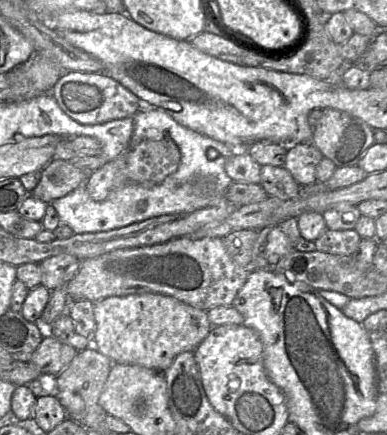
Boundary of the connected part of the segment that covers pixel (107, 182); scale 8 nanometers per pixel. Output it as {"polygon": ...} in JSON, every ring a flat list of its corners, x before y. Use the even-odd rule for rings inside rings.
{"polygon":[[172,139,144,140,135,147,128,146,123,154,88,174,86,188,94,201,103,201,113,191,127,185,157,186,178,169,180,160,180,150]]}

